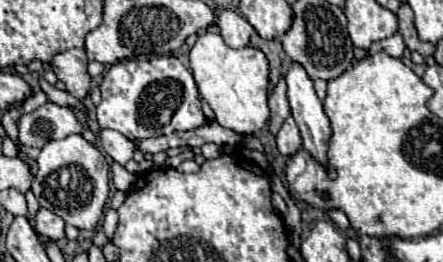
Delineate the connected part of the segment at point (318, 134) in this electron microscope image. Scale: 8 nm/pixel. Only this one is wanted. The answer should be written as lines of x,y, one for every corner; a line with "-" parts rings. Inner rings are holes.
292,62
284,76
288,86
288,102
292,116
302,134
302,146
320,162
326,164
326,142
330,136
330,122
324,114
322,102
318,100
312,80
304,66

